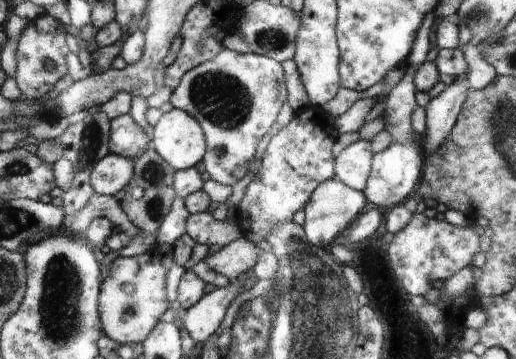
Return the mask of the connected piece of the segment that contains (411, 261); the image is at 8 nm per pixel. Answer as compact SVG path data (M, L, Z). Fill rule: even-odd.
M421 210L412 213L410 221L388 246L388 263L408 294L425 296L434 282L445 282L458 270L470 266L478 252L478 235L472 226L461 228L446 221L428 219Z

